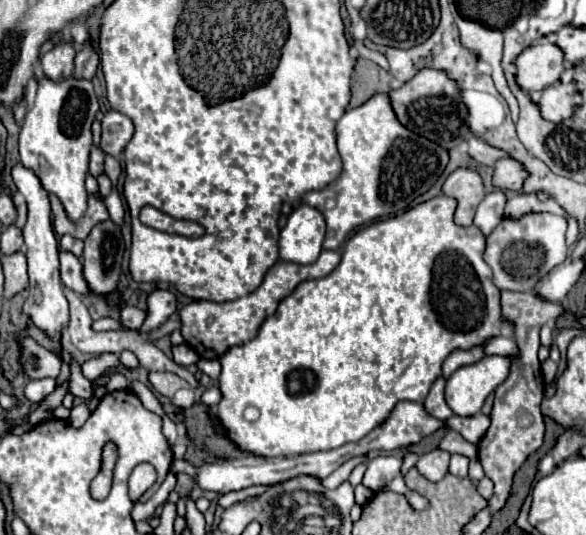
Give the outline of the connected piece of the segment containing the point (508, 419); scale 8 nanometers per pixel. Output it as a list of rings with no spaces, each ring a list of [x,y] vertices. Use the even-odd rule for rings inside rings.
[[[502,291],[502,317],[514,321],[520,355],[512,359],[508,379],[500,383],[496,389],[496,399],[490,413],[492,423],[478,445],[478,459],[484,467],[484,473],[494,481],[494,495],[488,501],[492,511],[500,511],[506,505],[512,491],[514,473],[532,453],[540,449],[544,441],[544,415],[540,411],[540,403],[544,399],[544,377],[538,361],[538,347],[540,347],[538,333],[544,323],[556,321],[564,313],[566,309],[560,303],[554,305],[554,301],[542,301],[542,297],[534,297],[534,291],[530,293]]]

